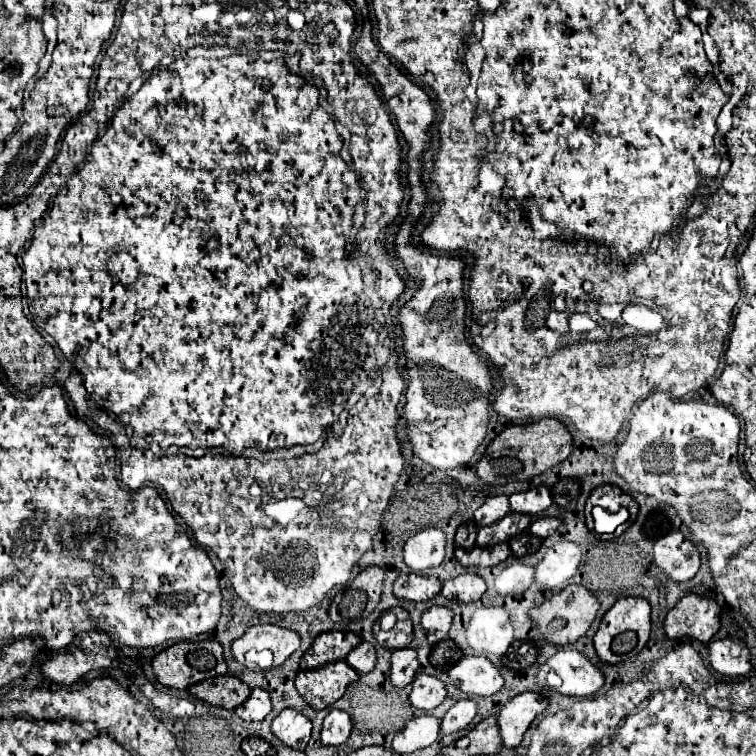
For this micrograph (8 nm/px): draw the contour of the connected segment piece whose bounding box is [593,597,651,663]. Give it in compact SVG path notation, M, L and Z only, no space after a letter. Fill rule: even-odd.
M625 597L619 599L601 619L601 625L593 637L595 643L595 653L603 663L619 663L623 661L621 655L613 655L611 653L611 641L615 635L623 633L623 631L633 631L637 633L637 647L631 651L631 655L637 655L647 639L649 639L649 631L651 631L651 619L649 619L651 607L645 599L641 597Z

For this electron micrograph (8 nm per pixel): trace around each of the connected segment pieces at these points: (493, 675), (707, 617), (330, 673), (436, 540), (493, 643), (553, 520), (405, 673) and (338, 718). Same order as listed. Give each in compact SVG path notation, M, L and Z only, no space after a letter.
M463 657L447 675L459 683L463 693L473 697L489 697L503 687L503 677L485 657Z
M685 595L665 617L663 629L669 639L691 637L707 643L719 629L719 605L713 599Z
M335 661L317 669L299 671L295 677L295 687L301 697L319 711L333 705L345 693L345 687L357 677L357 671L345 661Z
M433 527L409 537L403 547L405 565L413 571L435 567L443 561L443 557L445 557L445 533Z
M479 607L467 625L467 643L477 655L503 655L513 643L513 627L507 611L499 607Z
M539 517L533 519L529 525L529 533L535 537L549 537L551 533L555 533L555 529L561 525L561 519L557 517Z
M411 647L397 649L391 655L391 671L389 679L393 687L407 687L413 679L413 673L417 673L417 653Z
M333 709L325 721L323 721L323 729L321 729L321 745L341 745L347 741L349 733L351 733L351 719L345 711L337 711Z

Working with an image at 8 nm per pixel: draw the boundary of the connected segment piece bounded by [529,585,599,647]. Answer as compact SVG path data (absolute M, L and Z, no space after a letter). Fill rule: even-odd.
M567 585L561 593L545 599L529 611L535 625L549 625L553 619L565 619L567 625L559 633L549 633L549 643L565 647L587 633L599 609L597 597L583 585Z

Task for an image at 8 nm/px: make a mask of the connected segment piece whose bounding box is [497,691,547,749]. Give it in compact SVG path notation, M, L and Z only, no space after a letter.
M521 693L513 697L507 705L501 707L497 715L499 735L507 749L513 749L521 743L531 721L547 707L547 699L539 699L537 693Z

